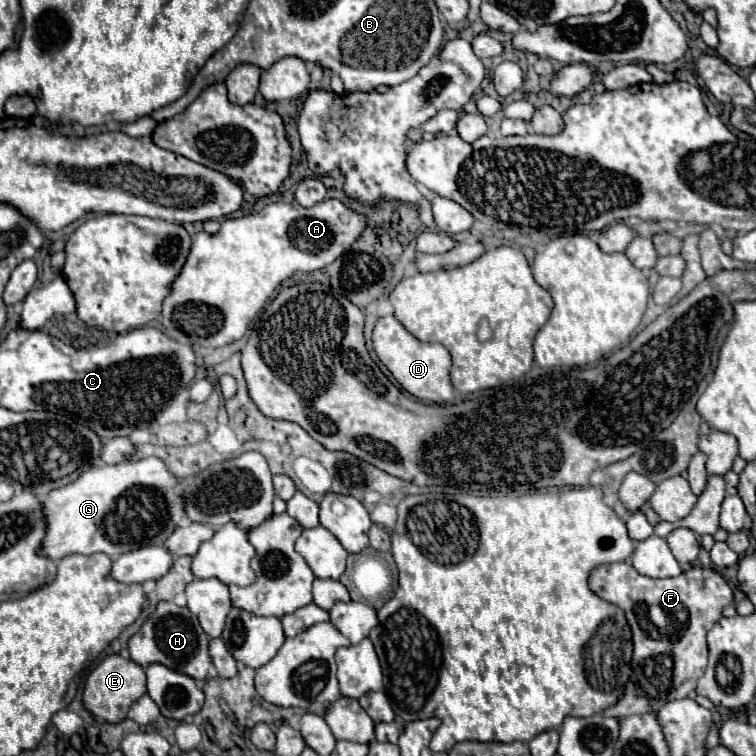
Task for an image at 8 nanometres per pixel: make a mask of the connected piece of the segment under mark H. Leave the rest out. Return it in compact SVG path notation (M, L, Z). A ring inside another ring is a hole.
M158 602L142 628L128 640L128 650L130 658L142 668L160 662L172 670L192 676L194 680L206 680L212 664L208 654L208 636L204 634L198 618L188 608L176 606L174 602Z

